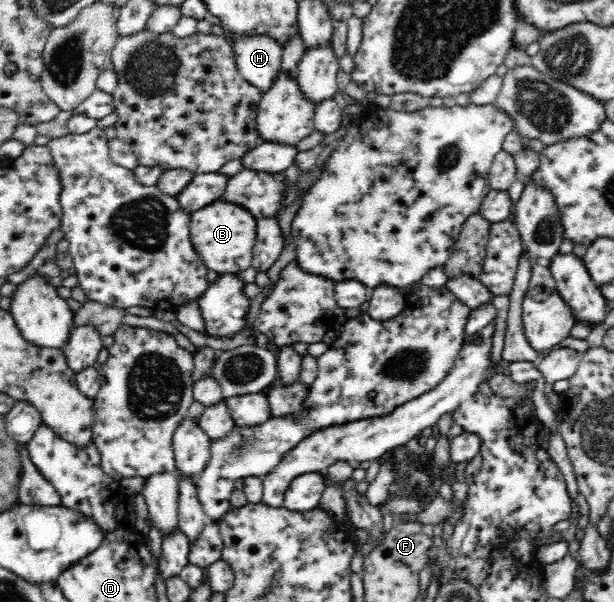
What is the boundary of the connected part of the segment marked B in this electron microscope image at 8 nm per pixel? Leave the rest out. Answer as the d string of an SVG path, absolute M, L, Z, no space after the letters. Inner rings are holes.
M221 199L201 210L191 212L189 237L203 264L219 275L238 275L253 267L253 250L257 236L256 219L250 211Z

